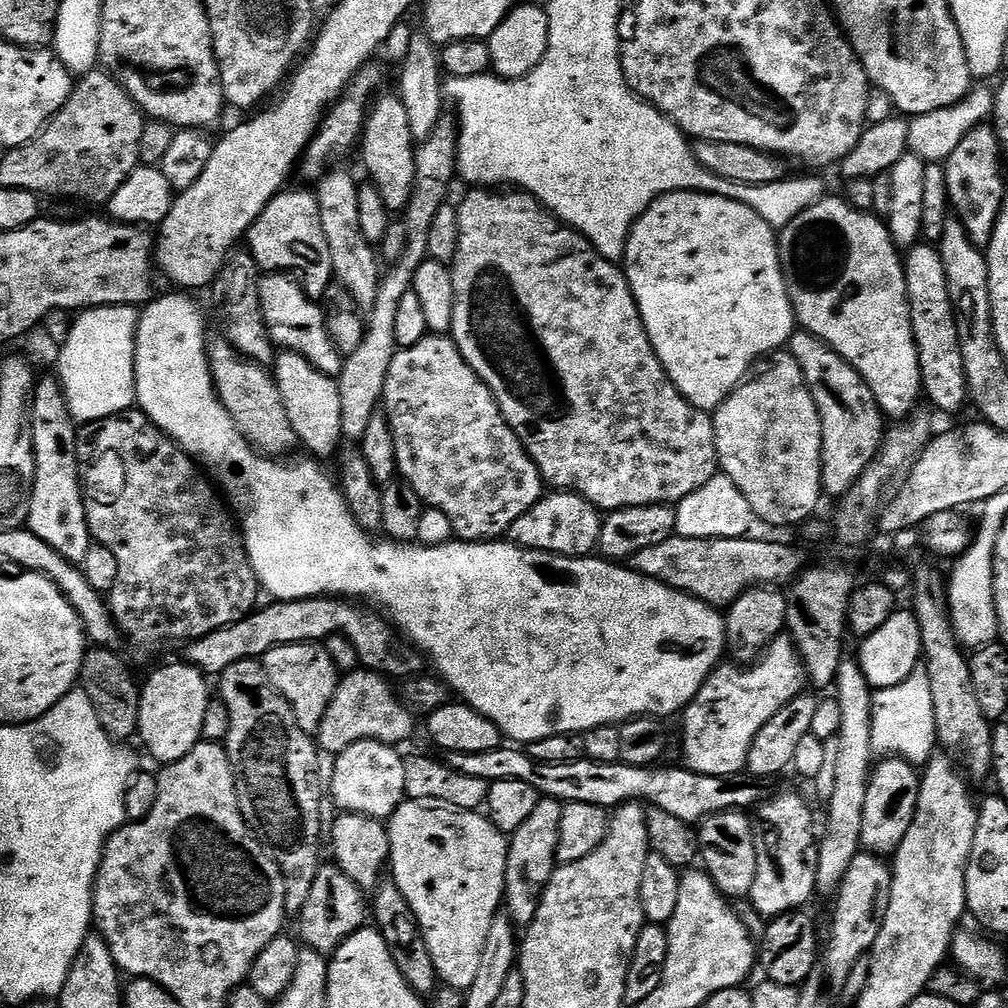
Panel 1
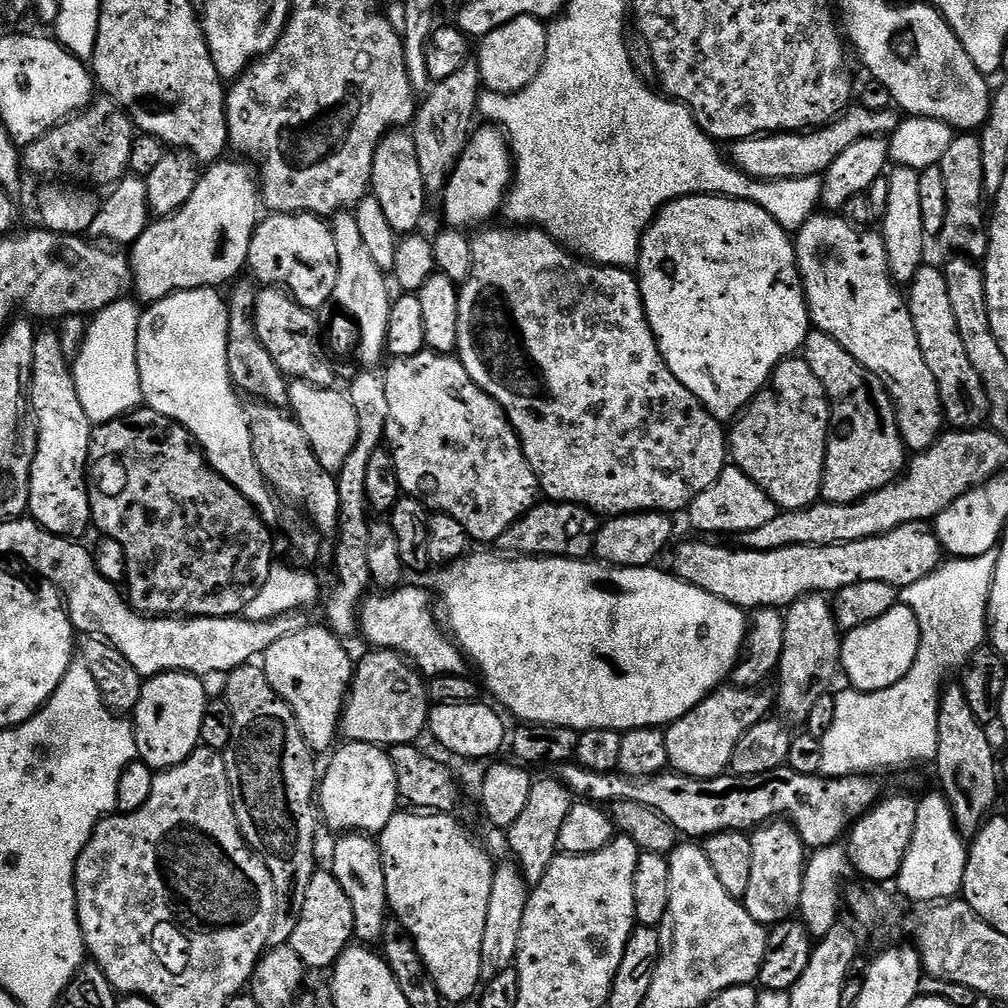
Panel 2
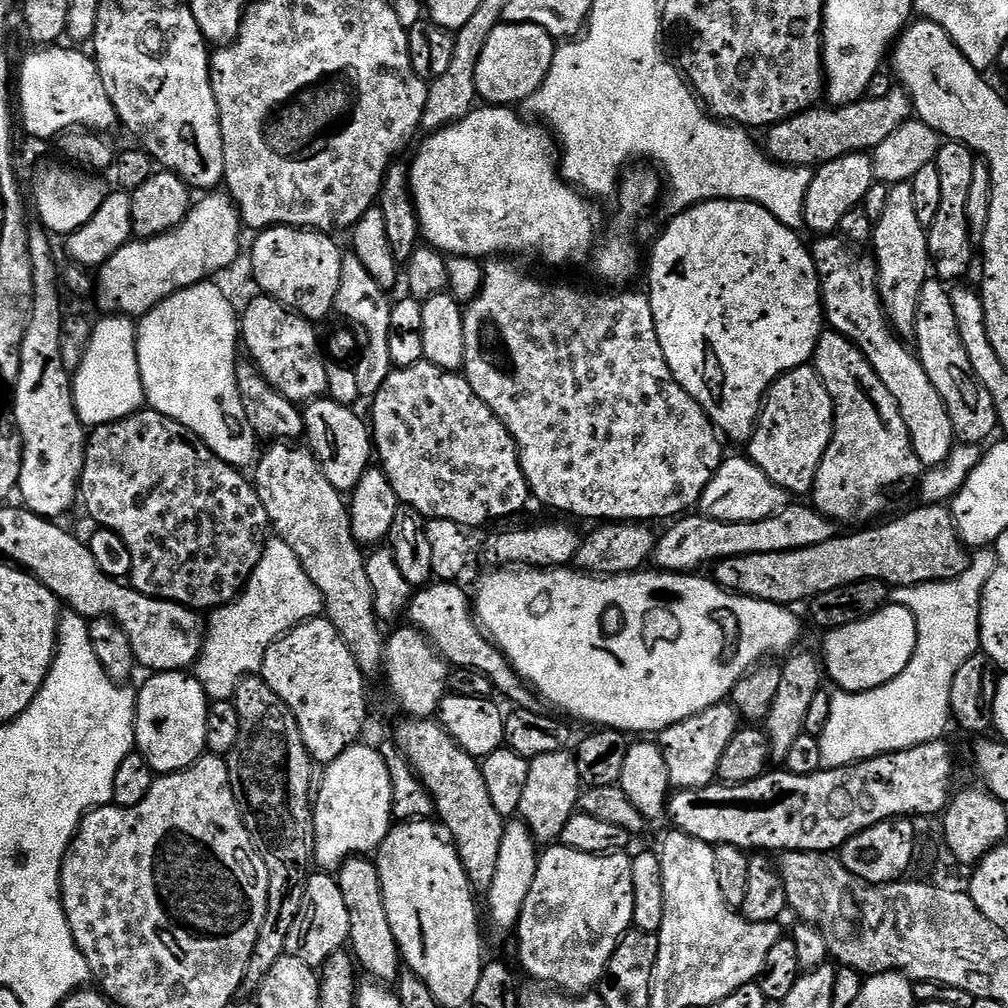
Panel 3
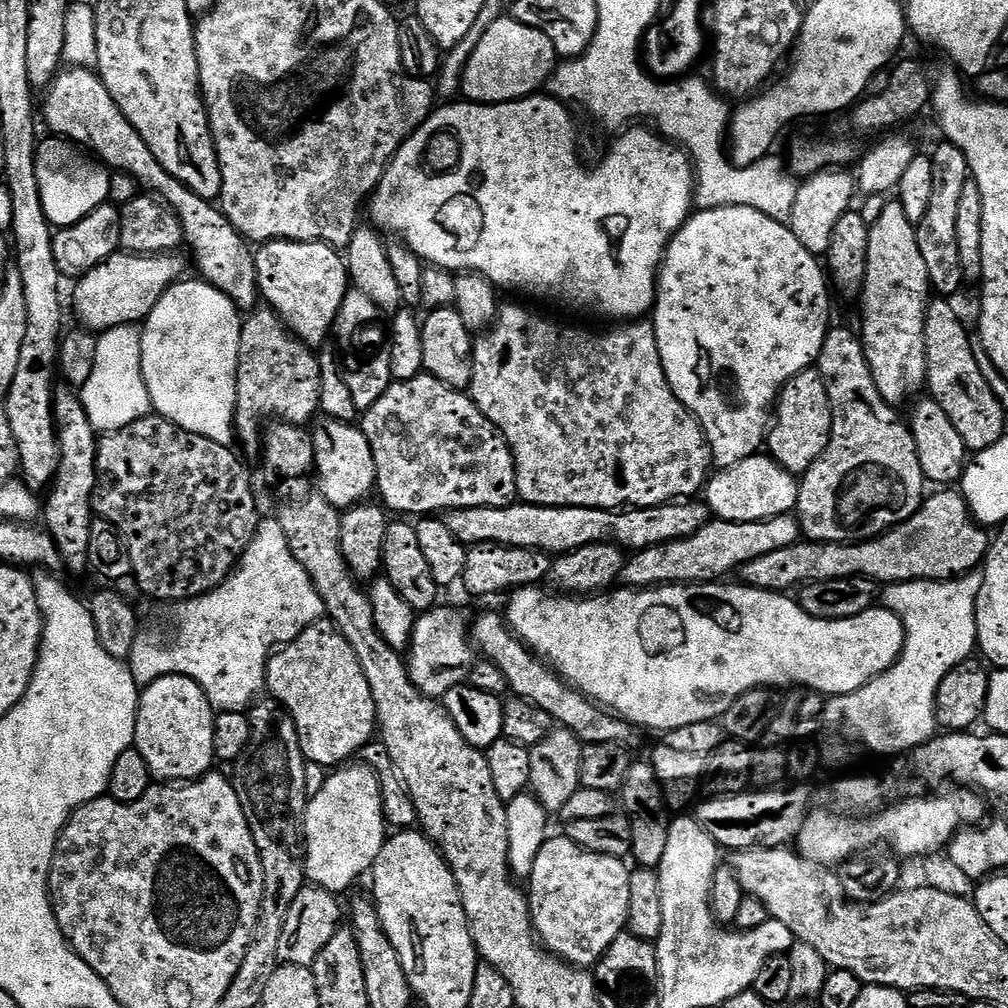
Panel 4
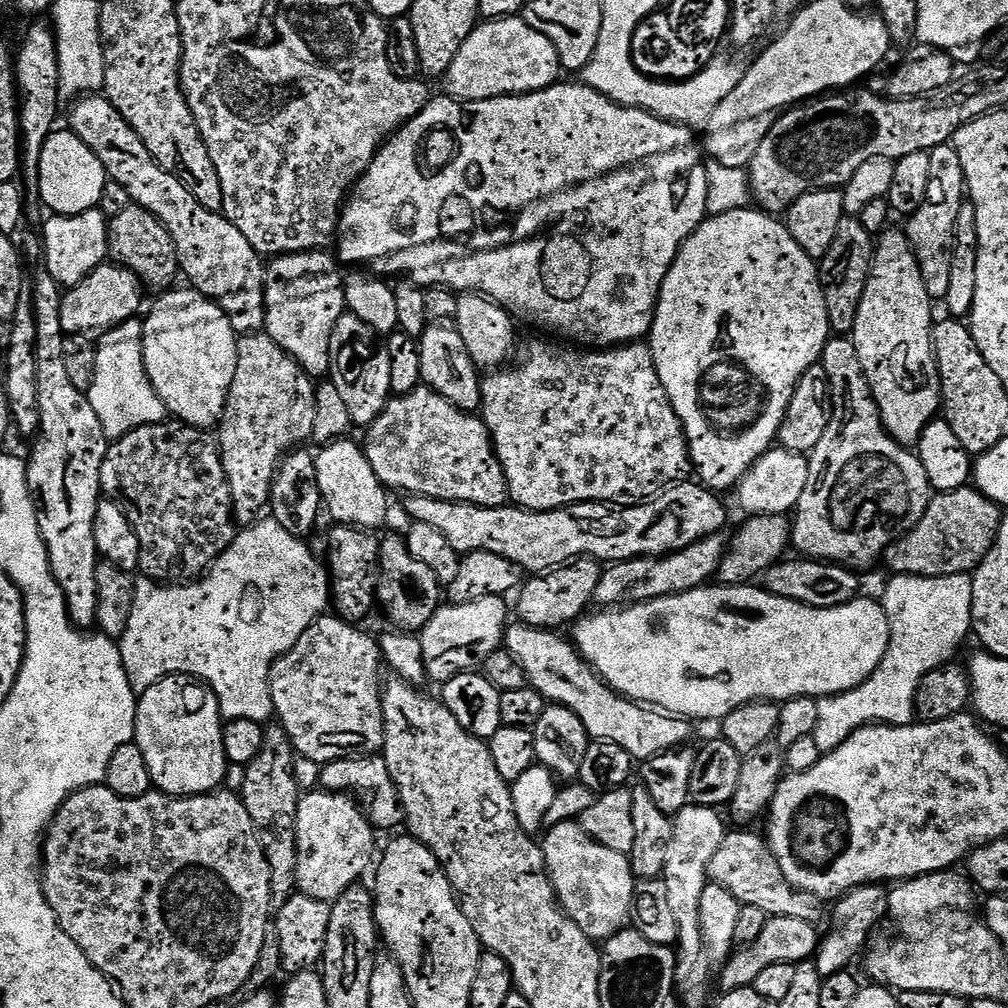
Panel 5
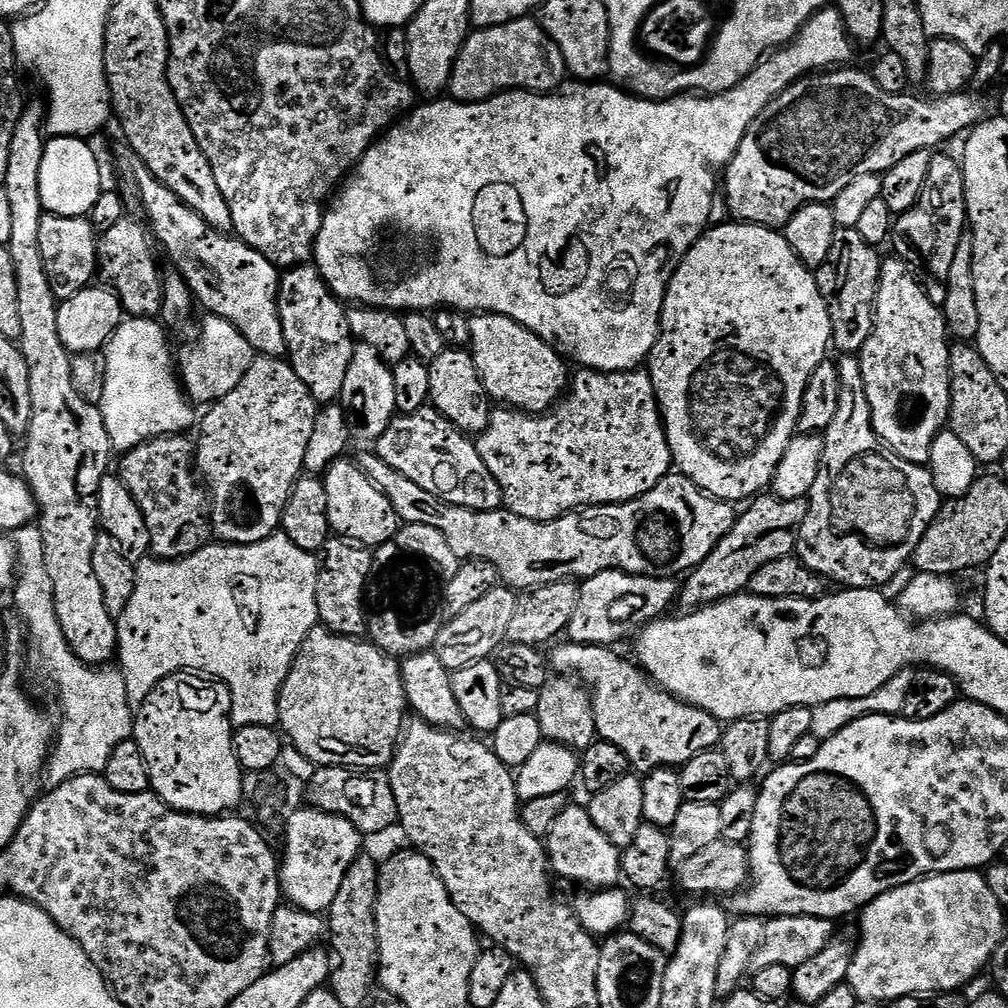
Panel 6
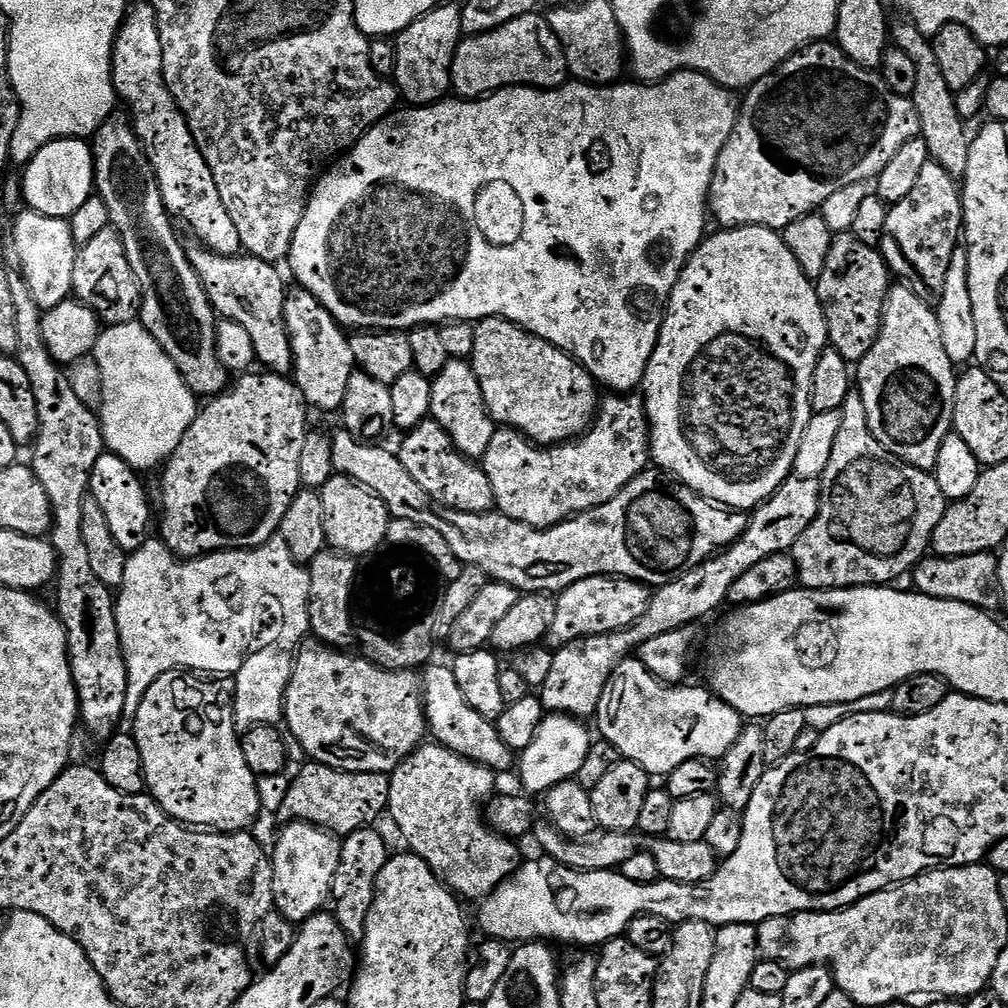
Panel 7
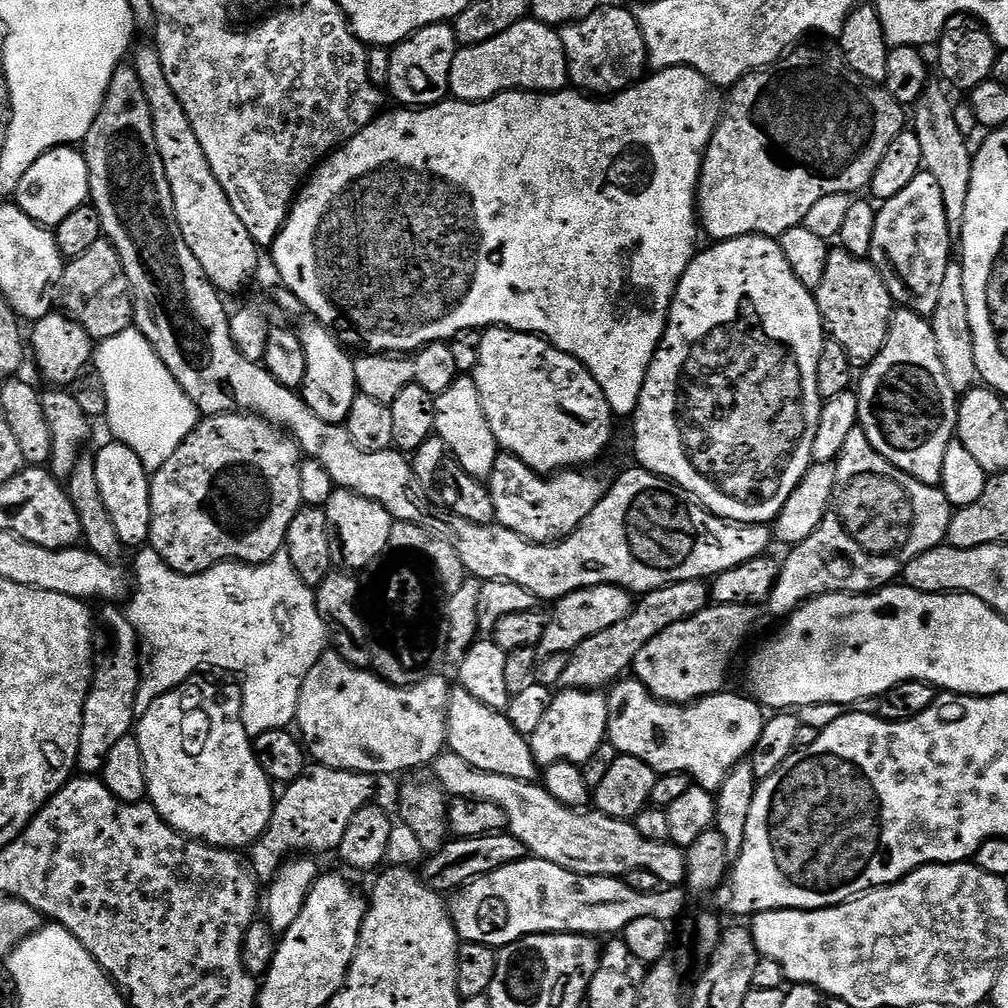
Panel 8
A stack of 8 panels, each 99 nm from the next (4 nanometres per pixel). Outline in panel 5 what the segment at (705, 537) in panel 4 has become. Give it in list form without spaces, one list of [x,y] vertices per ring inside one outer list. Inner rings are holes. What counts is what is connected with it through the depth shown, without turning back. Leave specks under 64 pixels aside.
[[[723,531],[716,532],[705,540],[686,546],[681,552],[670,553],[669,556],[642,556],[613,563],[598,582],[595,603],[612,610],[617,606],[644,604],[648,600],[705,587],[711,581],[708,579],[711,576],[713,579],[719,573],[724,554],[728,551],[729,537],[724,535]]]

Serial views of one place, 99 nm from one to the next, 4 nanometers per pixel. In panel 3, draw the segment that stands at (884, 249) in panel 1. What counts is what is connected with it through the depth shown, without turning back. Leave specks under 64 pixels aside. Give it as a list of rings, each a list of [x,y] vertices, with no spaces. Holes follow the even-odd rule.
[[[836,234],[817,240],[820,241],[816,245],[813,243],[810,251],[820,279],[820,303],[827,327],[860,347],[870,366],[874,366],[878,378],[882,378],[882,386],[886,386],[895,398],[906,422],[912,449],[921,465],[925,469],[938,467],[954,447],[950,414],[938,390],[934,390],[934,382],[930,382],[930,374],[926,374],[920,357],[909,345],[908,348],[904,345],[907,343],[888,322],[876,285],[875,259],[871,255],[859,256],[856,253],[859,251],[849,241]]]

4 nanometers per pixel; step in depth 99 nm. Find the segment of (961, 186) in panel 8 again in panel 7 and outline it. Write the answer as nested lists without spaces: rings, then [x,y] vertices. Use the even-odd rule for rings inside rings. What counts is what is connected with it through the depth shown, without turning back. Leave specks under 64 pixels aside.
[[[903,22],[904,24],[893,23],[890,28],[891,43],[904,53],[914,62],[914,67],[918,79],[914,85],[914,94],[910,97],[912,105],[918,110],[918,118],[920,119],[920,136],[926,142],[928,147],[928,155],[931,163],[942,166],[942,170],[946,170],[946,174],[963,178],[966,174],[966,166],[970,162],[970,132],[967,132],[966,122],[958,114],[958,107],[955,105],[955,95],[950,90],[950,86],[946,86],[946,78],[942,74],[942,66],[938,66],[938,54],[934,54],[934,46],[931,39],[922,34],[922,30],[918,30],[916,24],[911,22]]]

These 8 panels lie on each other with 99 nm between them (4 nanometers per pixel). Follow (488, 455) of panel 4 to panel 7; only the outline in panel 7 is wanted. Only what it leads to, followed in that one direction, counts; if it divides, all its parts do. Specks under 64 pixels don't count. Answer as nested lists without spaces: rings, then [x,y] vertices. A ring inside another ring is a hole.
[[[423,420],[418,427],[407,429],[405,436],[408,437],[398,447],[399,460],[406,470],[410,470],[410,478],[414,478],[437,504],[459,512],[490,512],[496,508],[494,490],[483,467],[463,456],[454,446],[450,434],[446,434],[436,420]]]

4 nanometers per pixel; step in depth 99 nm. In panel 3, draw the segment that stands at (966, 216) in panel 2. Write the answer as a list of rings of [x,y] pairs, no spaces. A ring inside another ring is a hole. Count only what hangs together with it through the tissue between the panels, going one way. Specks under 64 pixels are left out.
[[[948,140],[941,143],[940,152],[936,155],[934,161],[941,180],[942,198],[938,205],[938,215],[934,217],[934,222],[931,226],[926,229],[928,233],[928,259],[931,271],[945,282],[963,281],[960,279],[972,268],[972,244],[974,244],[974,237],[968,232],[966,202],[969,200],[970,186],[974,175],[974,162],[976,159],[977,157],[974,155],[972,149],[967,148],[965,144],[960,144],[957,140]]]

